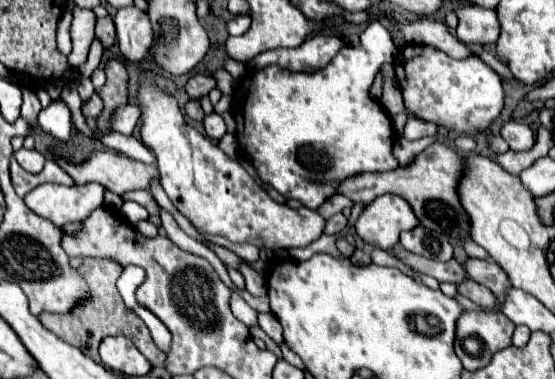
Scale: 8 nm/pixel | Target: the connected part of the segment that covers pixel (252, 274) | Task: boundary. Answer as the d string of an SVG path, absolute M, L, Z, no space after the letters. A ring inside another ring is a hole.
M241 265L239 271L243 273L245 277L245 283L247 283L247 291L253 295L253 297L267 297L267 287L265 287L265 277L259 275L257 271L249 269L247 265Z

